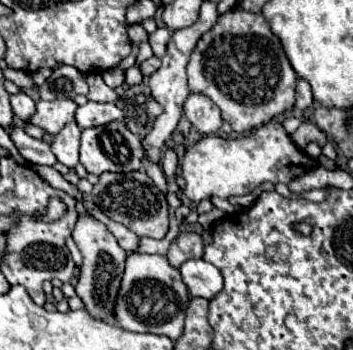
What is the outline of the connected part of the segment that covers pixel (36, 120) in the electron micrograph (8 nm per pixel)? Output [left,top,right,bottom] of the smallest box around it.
[27,100,77,134]

